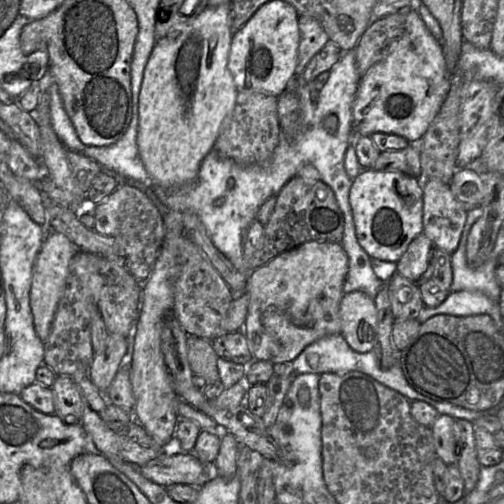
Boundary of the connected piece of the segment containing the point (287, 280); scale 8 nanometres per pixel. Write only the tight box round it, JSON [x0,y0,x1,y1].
[242,241,348,364]

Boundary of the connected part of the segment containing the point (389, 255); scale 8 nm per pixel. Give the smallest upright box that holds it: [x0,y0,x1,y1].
[349,168,423,262]

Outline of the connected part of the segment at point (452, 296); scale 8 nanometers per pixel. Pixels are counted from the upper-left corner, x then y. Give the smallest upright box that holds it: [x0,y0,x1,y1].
[417,291,502,330]

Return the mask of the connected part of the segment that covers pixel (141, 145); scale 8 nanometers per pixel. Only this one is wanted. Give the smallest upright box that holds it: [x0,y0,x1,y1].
[137,3,238,188]

